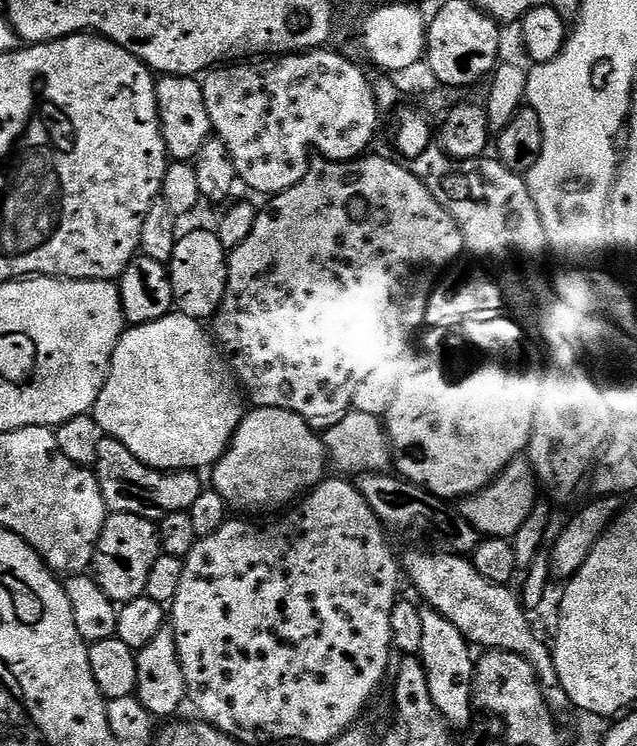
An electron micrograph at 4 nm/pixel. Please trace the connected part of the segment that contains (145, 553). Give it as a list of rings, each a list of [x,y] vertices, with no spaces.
[[[125,512],[111,513],[105,520],[96,543],[94,579],[117,605],[129,604],[134,598],[144,595],[146,574],[150,574],[150,566],[154,566],[154,562],[162,555],[156,529],[157,525],[147,516]]]

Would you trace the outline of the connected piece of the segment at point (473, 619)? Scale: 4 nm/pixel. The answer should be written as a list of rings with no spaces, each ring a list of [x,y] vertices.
[[[439,550],[431,551],[408,552],[402,556],[403,575],[407,583],[409,580],[416,587],[417,594],[425,600],[423,603],[434,609],[442,618],[452,622],[468,639],[469,645],[477,649],[480,647],[480,650],[518,654],[532,667],[540,683],[540,689],[544,692],[544,701],[548,704],[548,709],[553,714],[569,711],[568,695],[560,685],[552,649],[532,633],[526,610],[522,607],[517,593],[512,593],[511,587],[494,584],[482,578],[472,565],[471,559],[450,556]]]

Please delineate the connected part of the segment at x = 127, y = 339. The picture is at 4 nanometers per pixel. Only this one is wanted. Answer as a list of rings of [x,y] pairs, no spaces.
[[[173,311],[121,334],[94,415],[105,437],[120,440],[151,468],[208,470],[228,449],[245,411],[238,381],[209,329]]]

